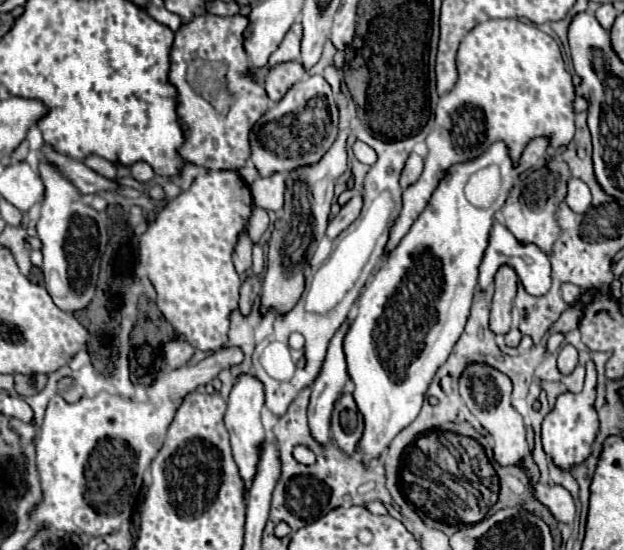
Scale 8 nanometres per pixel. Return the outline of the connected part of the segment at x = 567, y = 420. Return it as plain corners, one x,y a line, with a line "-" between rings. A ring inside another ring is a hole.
585,380
583,392
579,394
567,392
559,396
555,408
543,420
543,448
557,466
569,470
573,464
581,464
591,454
591,446
599,430
599,420
593,404
595,404
595,384

